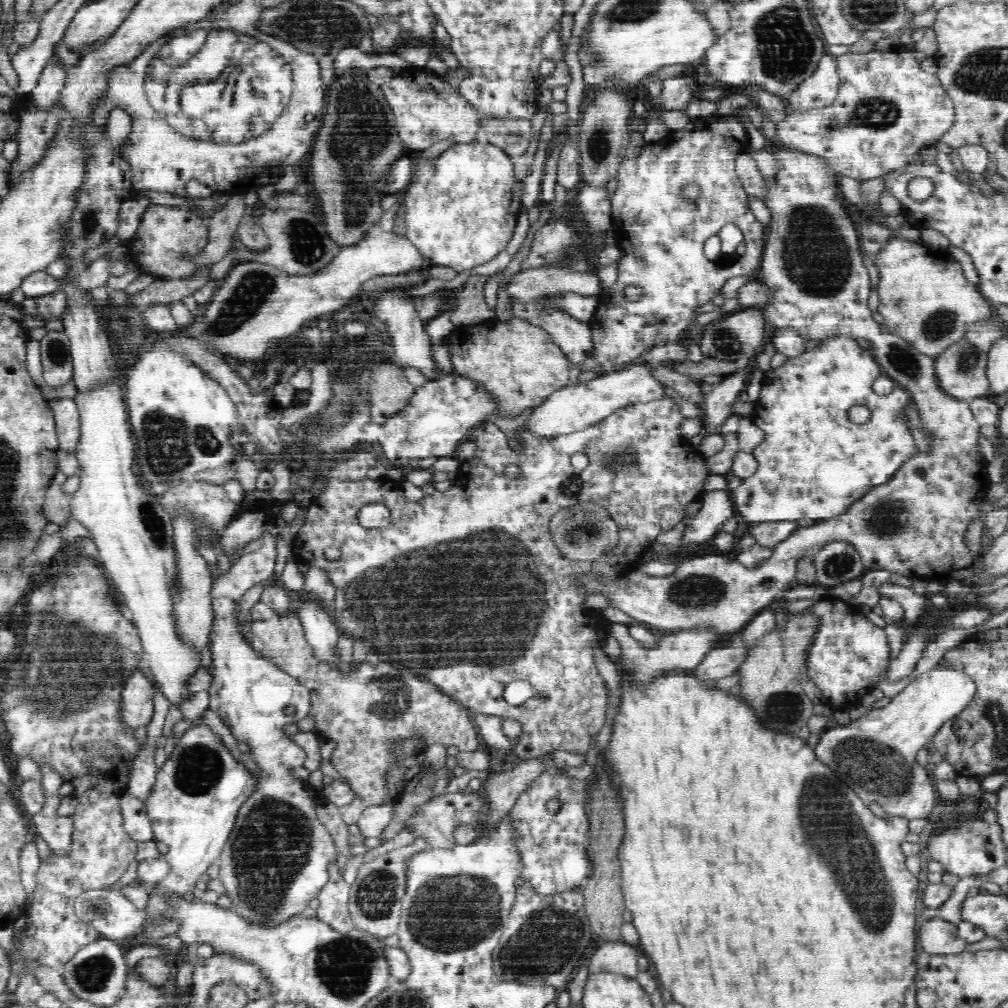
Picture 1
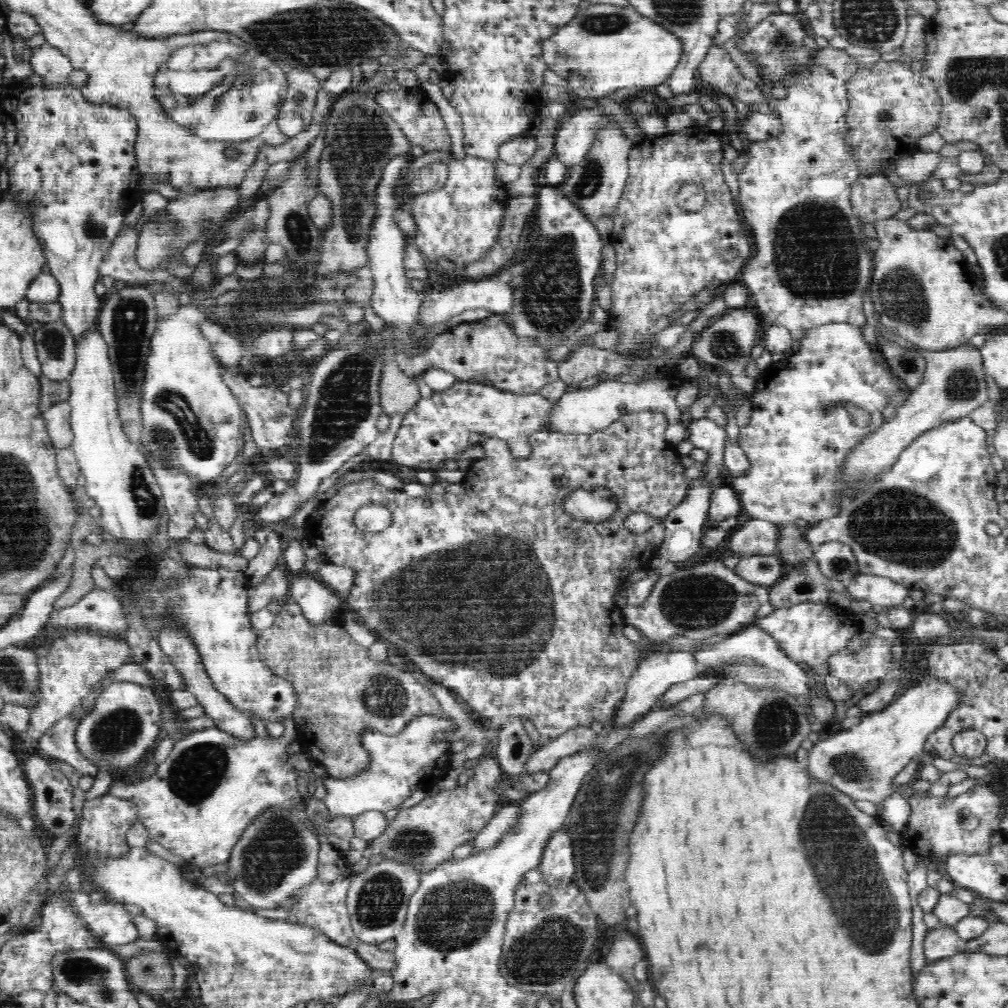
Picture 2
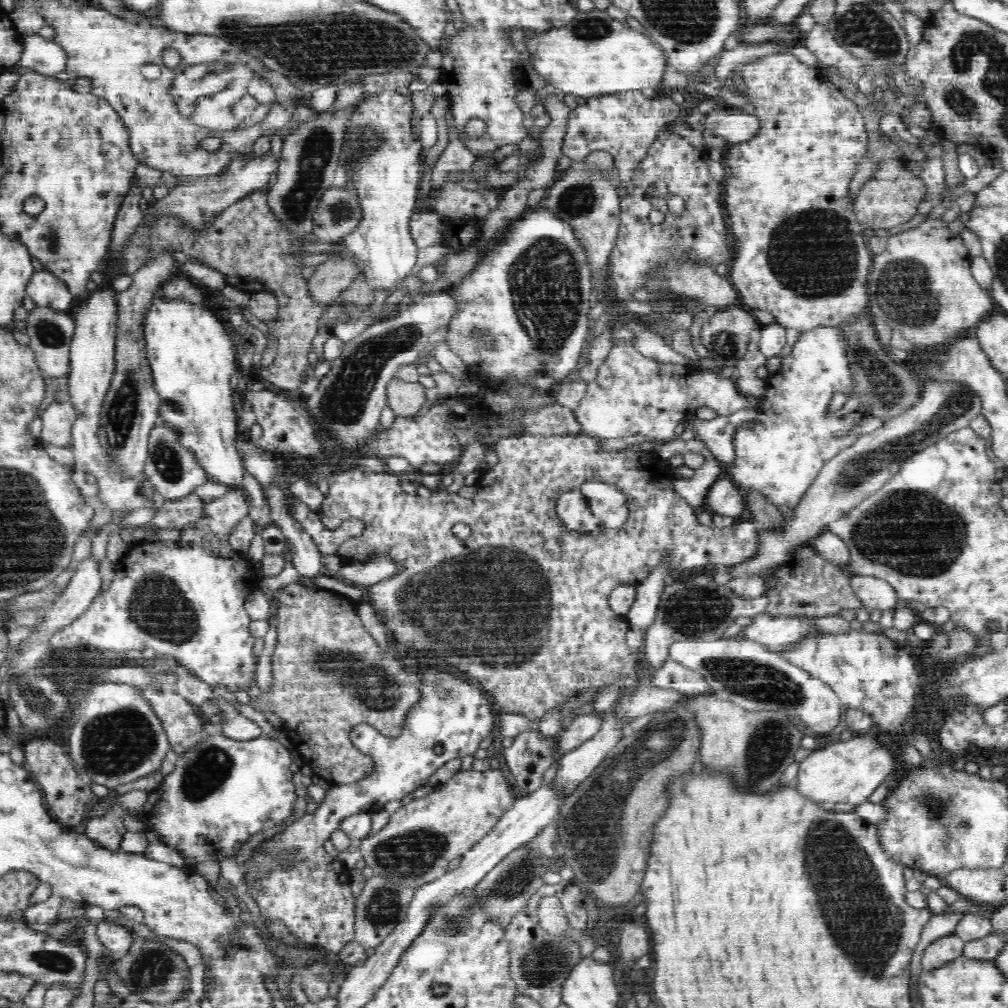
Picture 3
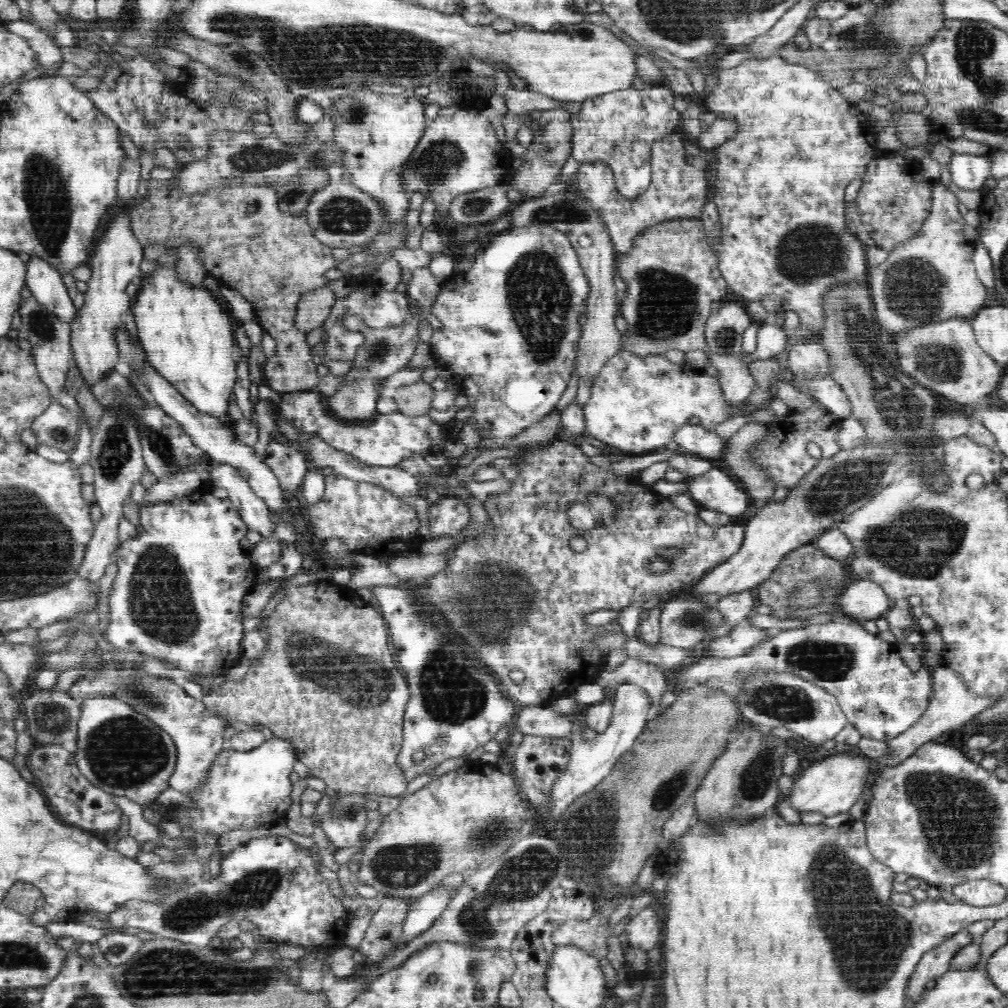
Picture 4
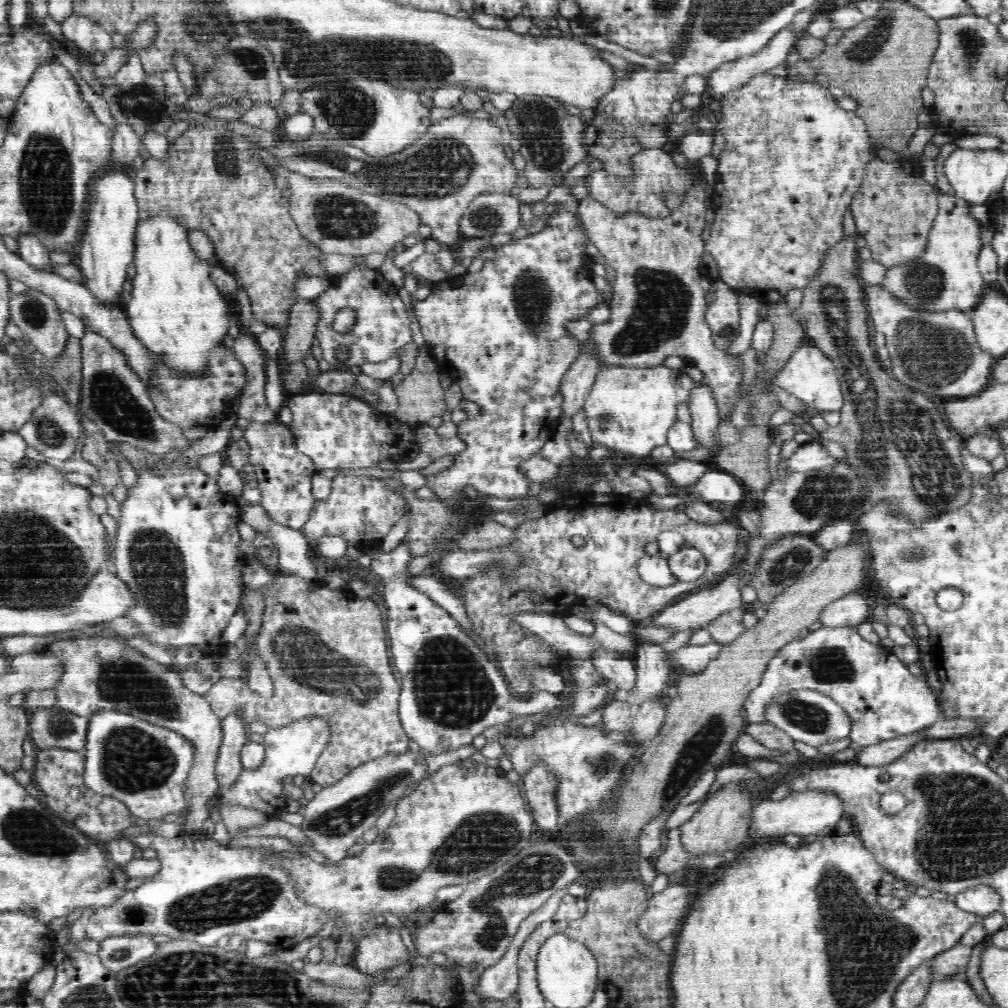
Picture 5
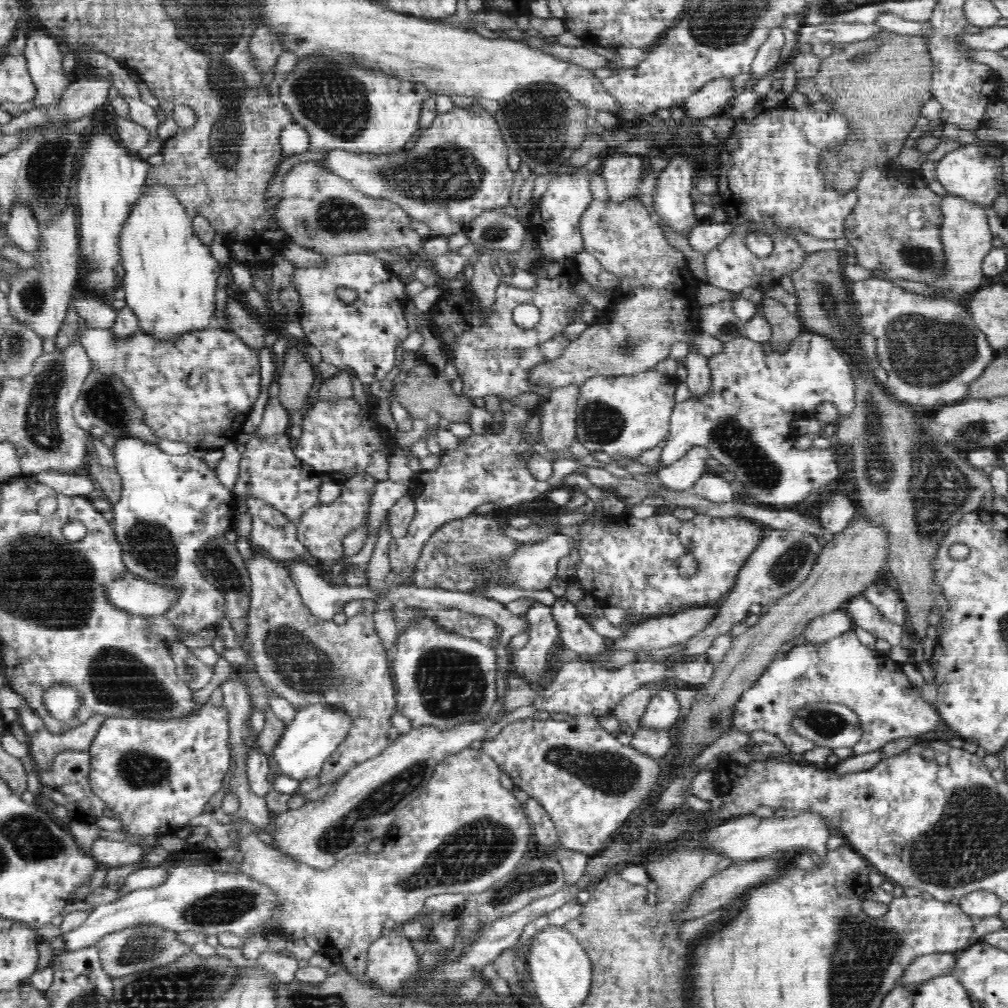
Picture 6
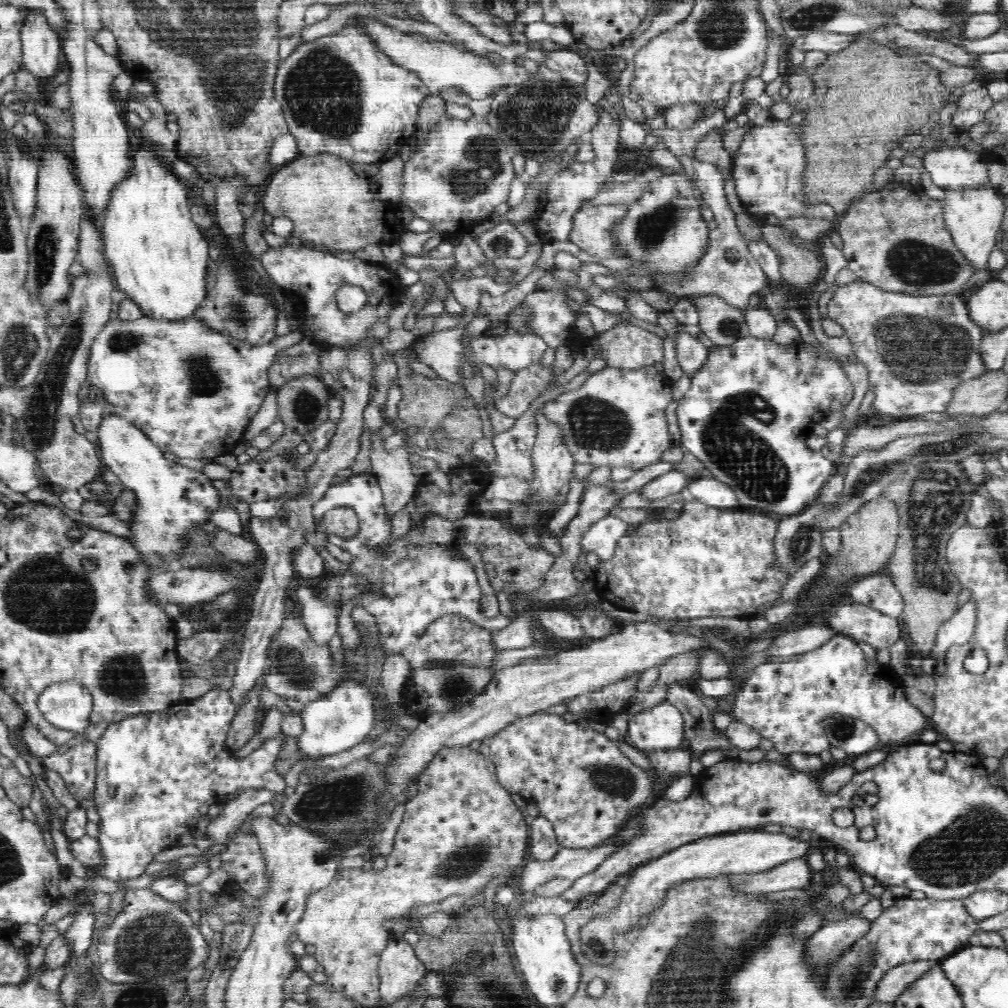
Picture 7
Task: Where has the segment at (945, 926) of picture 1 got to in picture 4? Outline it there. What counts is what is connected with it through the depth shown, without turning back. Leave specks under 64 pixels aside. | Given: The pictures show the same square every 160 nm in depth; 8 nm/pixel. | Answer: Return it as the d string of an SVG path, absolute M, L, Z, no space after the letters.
M966 929L956 932L954 936L943 941L933 950L925 953L925 956L919 960L919 964L915 972L910 978L910 982L906 989L906 996L913 1003L921 1000L926 992L926 984L943 976L950 970L950 962L956 956L956 952L971 944L975 940Z

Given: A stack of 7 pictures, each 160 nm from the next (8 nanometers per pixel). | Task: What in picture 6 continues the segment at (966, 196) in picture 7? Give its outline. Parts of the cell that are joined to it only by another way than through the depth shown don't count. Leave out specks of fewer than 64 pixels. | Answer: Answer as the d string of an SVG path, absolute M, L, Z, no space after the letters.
M949 193L942 197L943 220L939 234L948 266L944 266L942 276L938 276L938 280L931 281L927 285L937 291L949 290L952 293L949 296L937 294L931 298L948 297L965 303L967 298L978 290L980 284L984 284L983 261L986 254L993 249L992 238L994 237L988 225L987 208Z

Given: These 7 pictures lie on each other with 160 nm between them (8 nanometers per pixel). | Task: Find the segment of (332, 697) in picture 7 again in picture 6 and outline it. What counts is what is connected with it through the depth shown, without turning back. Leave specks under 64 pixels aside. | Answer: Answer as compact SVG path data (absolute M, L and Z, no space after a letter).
M309 704L299 708L296 716L287 724L273 756L284 774L302 781L308 776L317 776L328 757L347 738L348 732L350 715L346 711L324 704Z

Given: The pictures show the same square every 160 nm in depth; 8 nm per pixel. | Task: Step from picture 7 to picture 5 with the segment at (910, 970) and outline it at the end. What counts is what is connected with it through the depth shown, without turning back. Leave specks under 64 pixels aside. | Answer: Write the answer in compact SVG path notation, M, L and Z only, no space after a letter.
M959 943L934 957L934 962L932 962L934 981L953 976L964 977L972 952L972 946L961 945Z

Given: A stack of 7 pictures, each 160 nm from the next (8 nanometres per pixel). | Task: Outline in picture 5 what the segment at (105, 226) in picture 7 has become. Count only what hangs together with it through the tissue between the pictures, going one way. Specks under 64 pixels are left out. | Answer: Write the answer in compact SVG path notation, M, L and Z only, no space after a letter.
M153 216L153 218L148 218L144 220L139 220L137 224L137 236L136 236L136 248L134 253L134 268L136 268L136 275L132 279L132 290L130 301L125 304L124 313L127 315L129 323L131 324L134 336L141 340L145 347L160 355L160 359L170 367L178 369L180 373L184 375L190 375L190 377L197 377L200 373L206 374L207 362L211 357L211 350L215 347L215 344L222 343L224 336L228 334L228 322L229 315L228 312L229 303L225 299L222 293L216 287L214 283L214 278L210 276L212 269L219 267L218 261L215 258L210 258L210 260L201 260L198 258L194 249L190 247L190 241L188 241L189 232L184 230L184 227L180 223L174 222L174 219L168 216Z

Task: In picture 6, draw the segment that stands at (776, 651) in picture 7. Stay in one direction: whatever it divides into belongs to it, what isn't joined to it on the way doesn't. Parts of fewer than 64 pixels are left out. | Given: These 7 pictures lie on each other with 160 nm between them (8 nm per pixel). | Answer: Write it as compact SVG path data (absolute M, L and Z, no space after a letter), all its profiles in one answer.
M844 608L818 616L810 621L801 634L804 636L804 644L823 644L824 641L832 640L850 629L854 629L852 617L845 612Z

